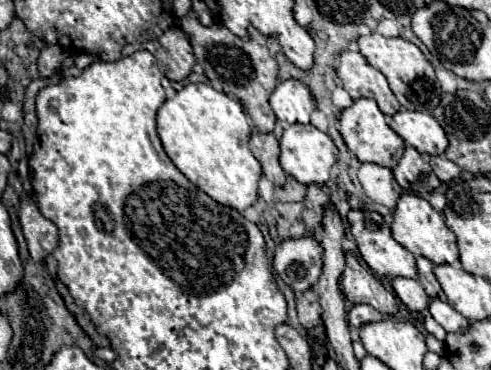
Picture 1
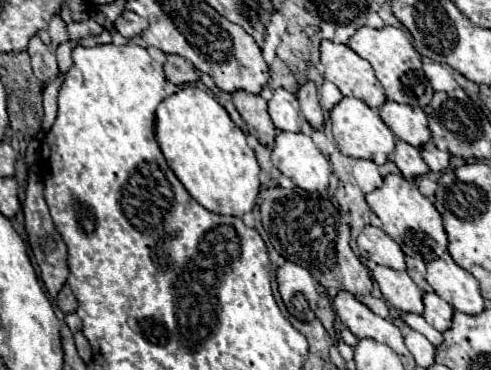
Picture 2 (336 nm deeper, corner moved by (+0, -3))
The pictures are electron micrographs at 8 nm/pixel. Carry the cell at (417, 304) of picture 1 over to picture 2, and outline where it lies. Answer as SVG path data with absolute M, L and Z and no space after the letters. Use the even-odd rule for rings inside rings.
M375 265L373 279L379 283L379 289L387 303L393 305L397 311L411 311L417 315L423 313L423 291L405 271L393 271L389 267Z

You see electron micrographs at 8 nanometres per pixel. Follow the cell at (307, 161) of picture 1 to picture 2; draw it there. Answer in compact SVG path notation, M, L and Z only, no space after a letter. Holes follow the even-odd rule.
M279 133L271 151L273 165L305 191L325 191L329 187L331 165L315 147L309 135Z

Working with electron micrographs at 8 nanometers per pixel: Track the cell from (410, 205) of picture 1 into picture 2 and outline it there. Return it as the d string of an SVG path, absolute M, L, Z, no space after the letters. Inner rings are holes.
M385 175L383 185L365 197L369 207L381 219L381 229L401 247L405 255L421 257L423 261L447 257L447 233L443 229L441 215L433 203L419 193L415 183L407 181L403 175Z

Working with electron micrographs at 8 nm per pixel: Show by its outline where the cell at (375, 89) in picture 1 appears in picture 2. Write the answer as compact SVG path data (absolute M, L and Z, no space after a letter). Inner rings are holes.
M327 39L321 41L319 51L325 79L335 83L345 97L357 97L373 109L379 109L385 103L385 93L373 67L355 51Z

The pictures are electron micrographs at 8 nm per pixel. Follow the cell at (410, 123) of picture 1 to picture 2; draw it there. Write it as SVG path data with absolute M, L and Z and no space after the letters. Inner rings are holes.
M385 101L379 109L381 119L393 127L397 139L407 141L409 145L421 147L431 139L431 131L427 125L427 115L421 107L409 107L393 101Z

